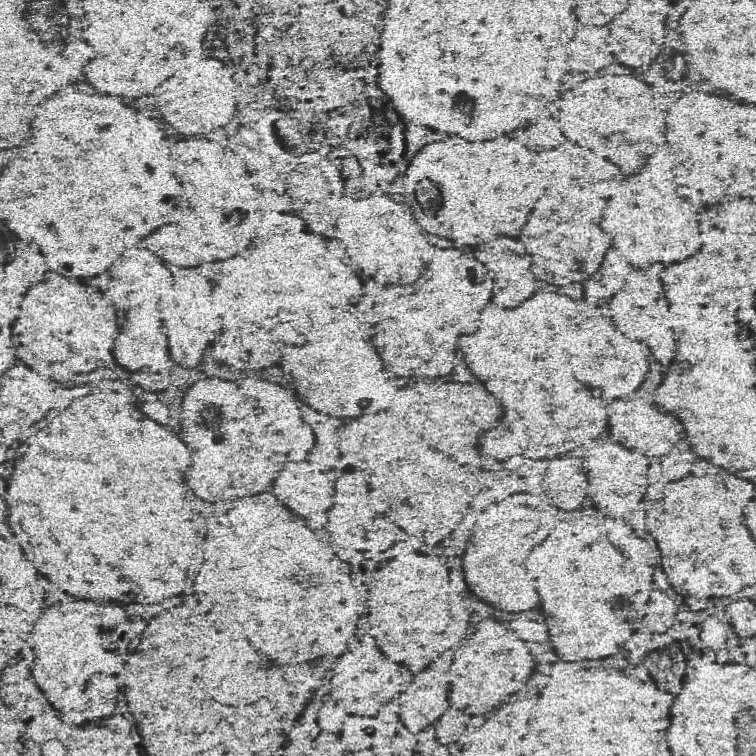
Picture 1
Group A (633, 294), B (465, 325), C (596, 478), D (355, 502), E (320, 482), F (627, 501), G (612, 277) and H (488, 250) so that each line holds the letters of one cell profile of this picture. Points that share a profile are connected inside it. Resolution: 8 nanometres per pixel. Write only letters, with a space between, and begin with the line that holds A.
A
B
C F
D
E
G
H

